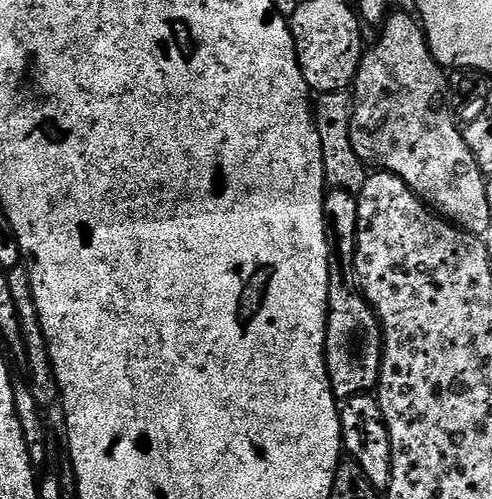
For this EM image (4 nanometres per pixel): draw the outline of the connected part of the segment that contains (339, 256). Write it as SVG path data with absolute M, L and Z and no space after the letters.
M327 190L326 240L330 242L330 309L326 313L326 368L335 399L345 401L373 392L382 368L382 325L362 294L354 274L358 240L358 197L353 191Z

